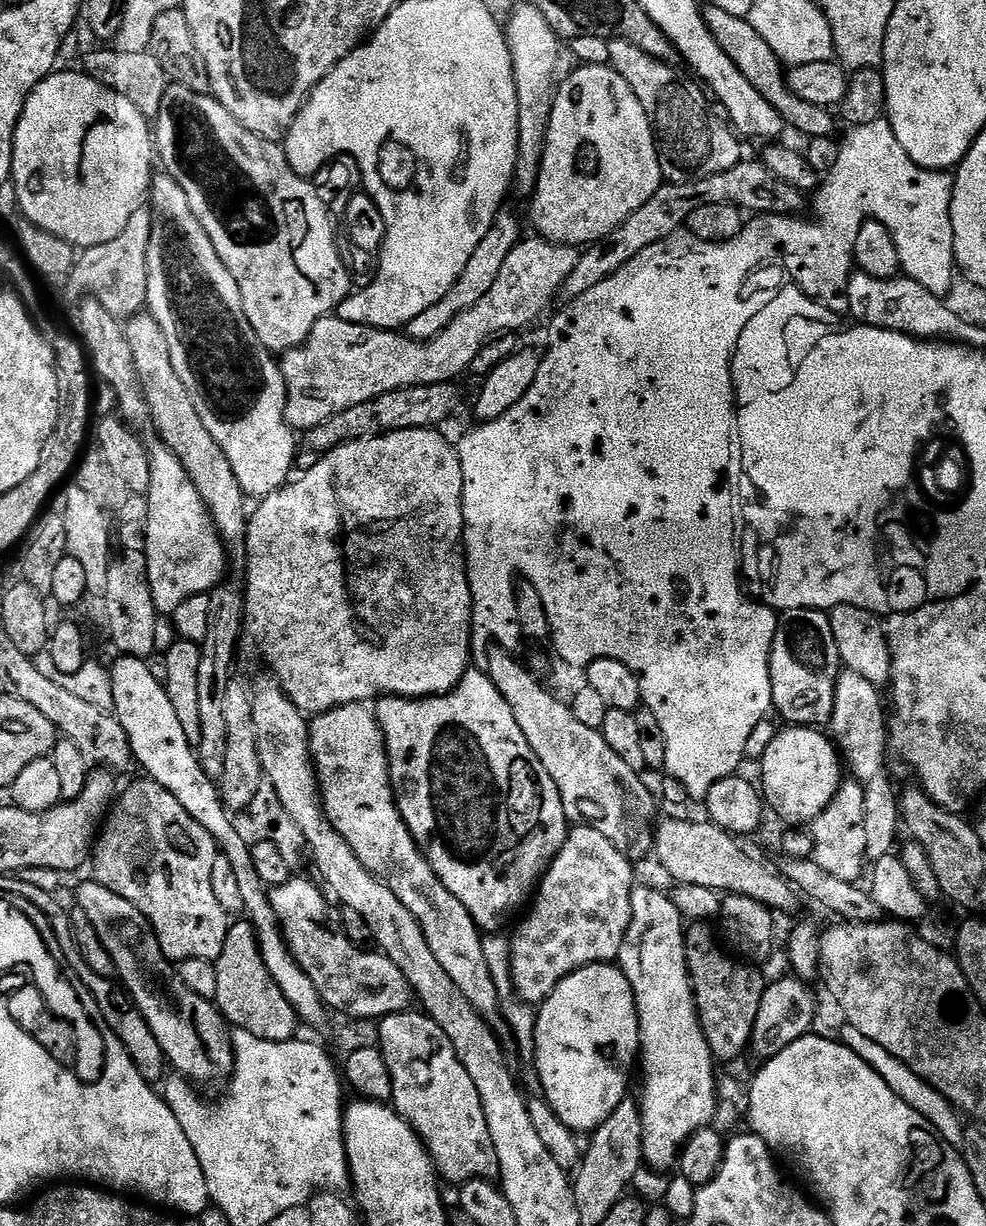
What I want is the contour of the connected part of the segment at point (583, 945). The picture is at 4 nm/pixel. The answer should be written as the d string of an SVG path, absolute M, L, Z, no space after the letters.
M576 826L569 831L562 850L552 859L551 866L548 867L548 871L544 873L538 885L538 891L534 896L534 903L531 905L531 908L533 907L532 913L521 922L520 929L513 936L510 936L510 943L512 945L512 987L515 988L517 997L525 1005L539 1006L543 1004L544 999L558 986L558 982L565 980L571 972L576 972L579 968L585 968L591 964L607 964L615 961L619 957L622 946L624 945L624 939L628 933L628 927L630 926L630 918L632 917L632 889L634 887L632 867L634 867L633 861L629 857L623 856L612 845L610 838L605 838L603 834L598 834L598 830Z

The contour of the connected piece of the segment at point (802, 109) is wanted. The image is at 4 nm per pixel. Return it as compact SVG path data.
M711 6L705 7L703 13L706 26L714 34L718 46L722 46L726 58L730 58L730 62L734 62L734 66L738 66L738 70L742 70L742 74L746 74L746 82L750 82L750 86L754 86L758 90L758 94L762 94L762 98L766 98L766 102L770 102L774 106L774 110L778 110L778 114L789 129L797 128L804 138L831 137L833 135L833 113L793 96L788 88L785 65L781 64L780 59L774 54L774 50L770 50L770 46L766 46L762 34L758 34L758 30L754 30L754 26L750 26L748 19L726 14L726 10L718 10Z

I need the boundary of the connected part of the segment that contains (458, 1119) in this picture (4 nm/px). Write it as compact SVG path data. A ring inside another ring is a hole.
M409 1010L407 1012L396 1012L392 1016L385 1016L379 1021L380 1041L378 1047L384 1056L386 1066L390 1070L390 1078L392 1079L392 1099L391 1107L404 1119L407 1124L412 1125L420 1141L424 1144L424 1149L432 1155L432 1162L436 1166L437 1173L441 1177L444 1176L448 1180L453 1180L456 1186L465 1184L468 1180L491 1180L495 1181L500 1175L500 1167L498 1166L498 1150L494 1150L494 1142L490 1139L490 1126L486 1126L486 1114L482 1110L482 1098L478 1098L478 1090L474 1087L474 1081L471 1080L470 1074L466 1074L466 1066L462 1066L462 1062L458 1062L458 1058L454 1054L454 1046L450 1046L450 1038L446 1038L446 1034L442 1034L442 1026L438 1026L423 1011Z

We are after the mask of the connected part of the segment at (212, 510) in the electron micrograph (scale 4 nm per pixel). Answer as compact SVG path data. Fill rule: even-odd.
M137 314L127 321L126 335L132 351L132 364L136 368L136 377L140 380L140 390L148 403L148 413L152 416L152 424L157 428L159 439L164 441L180 460L190 476L190 482L202 494L202 502L206 502L208 512L212 516L214 526L224 543L224 551L230 561L231 571L243 573L246 568L248 551L248 521L250 508L247 508L246 497L242 486L238 486L238 478L230 470L230 462L226 454L210 438L206 426L194 410L194 404L186 394L182 382L178 382L178 374L174 374L174 366L170 366L170 354L166 350L166 338L154 317Z

